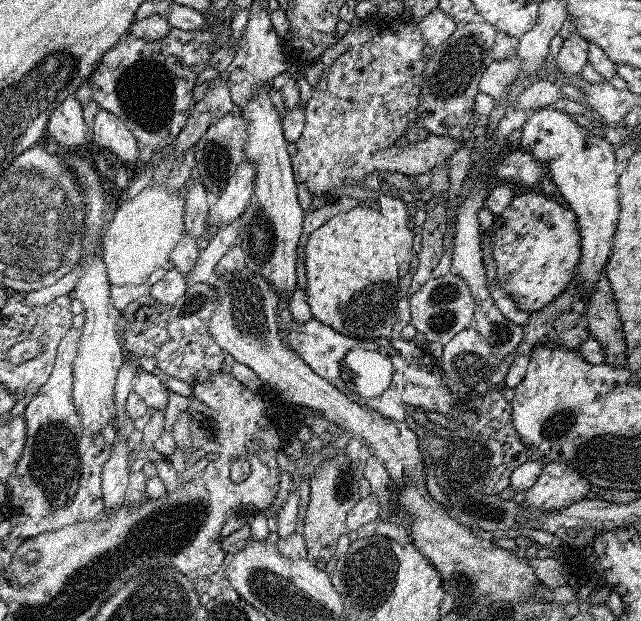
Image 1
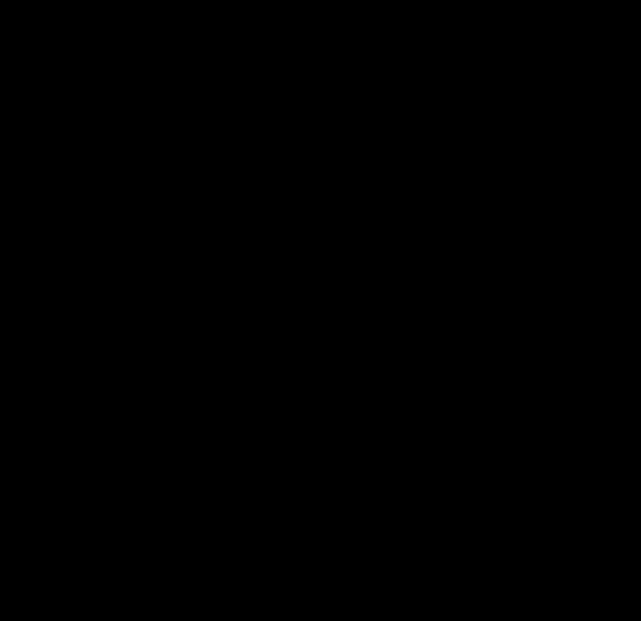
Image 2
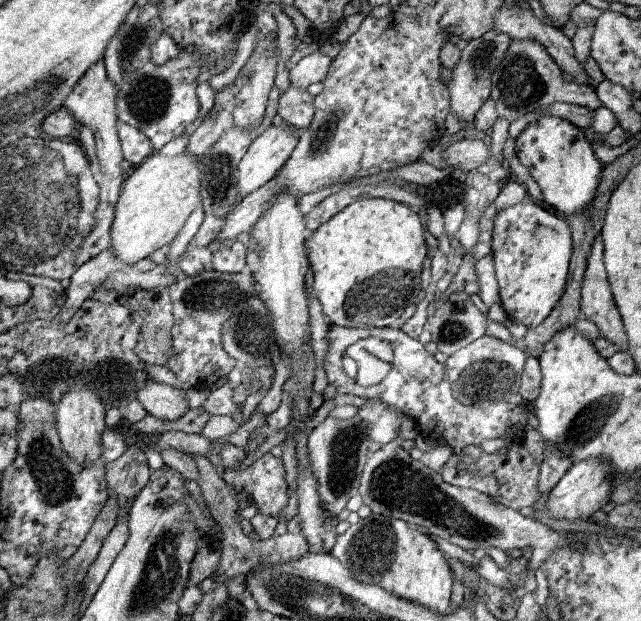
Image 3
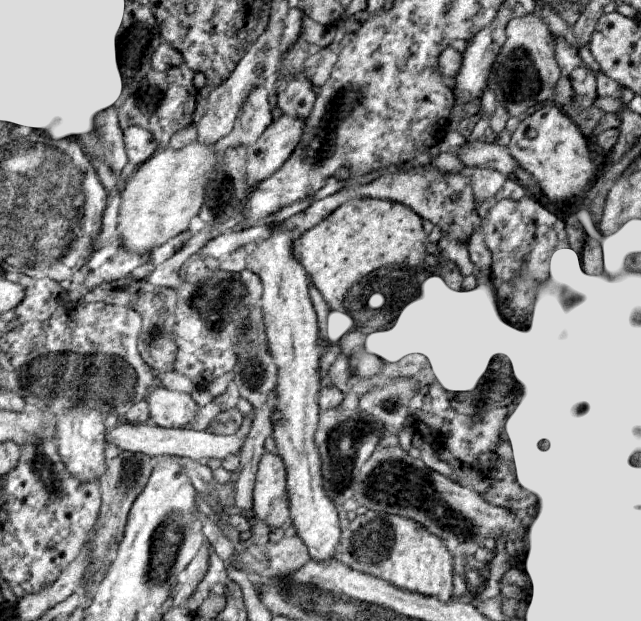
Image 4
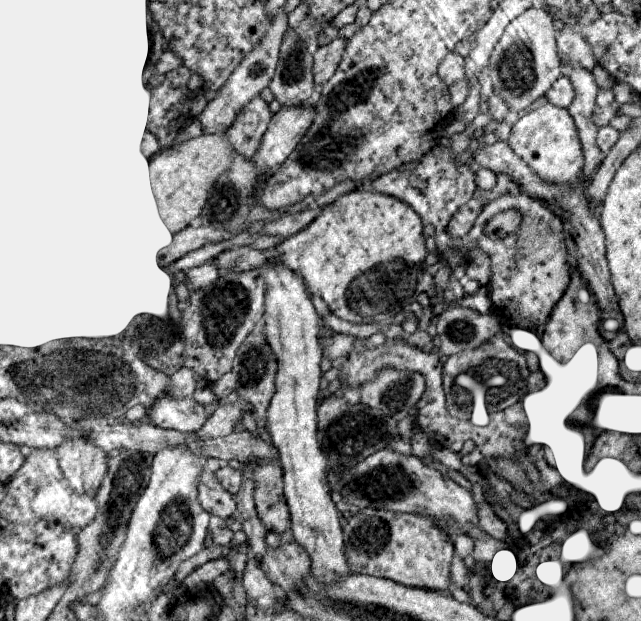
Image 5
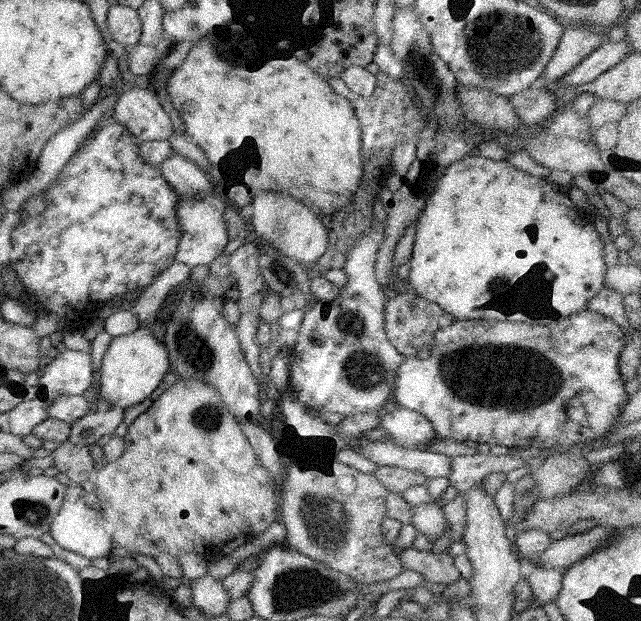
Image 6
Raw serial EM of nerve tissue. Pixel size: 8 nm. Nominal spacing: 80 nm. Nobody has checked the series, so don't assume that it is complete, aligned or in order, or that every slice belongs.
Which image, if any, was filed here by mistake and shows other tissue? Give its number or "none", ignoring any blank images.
6

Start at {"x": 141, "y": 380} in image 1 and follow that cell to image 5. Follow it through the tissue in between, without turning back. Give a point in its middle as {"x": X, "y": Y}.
{"x": 184, "y": 415}

